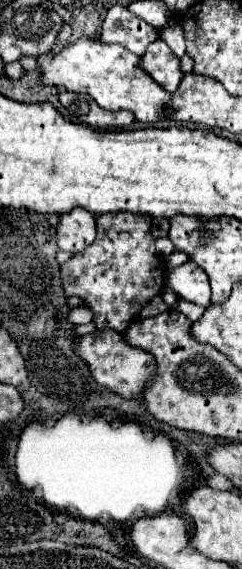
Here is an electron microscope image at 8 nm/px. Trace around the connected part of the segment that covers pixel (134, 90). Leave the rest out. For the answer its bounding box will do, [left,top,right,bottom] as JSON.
[38,37,170,123]

